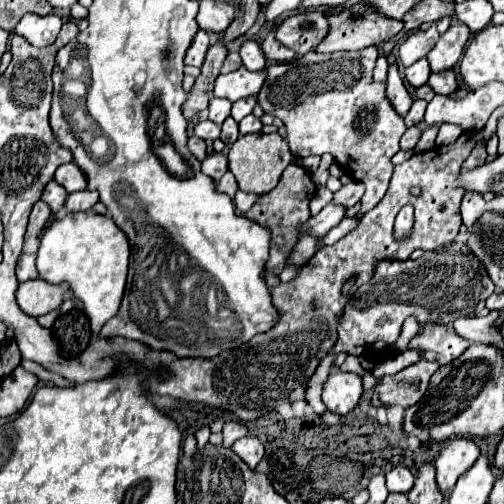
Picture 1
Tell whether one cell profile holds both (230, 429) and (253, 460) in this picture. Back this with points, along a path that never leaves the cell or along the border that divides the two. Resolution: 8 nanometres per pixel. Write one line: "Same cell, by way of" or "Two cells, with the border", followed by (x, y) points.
Two cells, with the border (232, 447), (232, 445), (237, 440), (239, 440), (239, 438), (244, 438), (245, 436), (248, 436), (252, 433)

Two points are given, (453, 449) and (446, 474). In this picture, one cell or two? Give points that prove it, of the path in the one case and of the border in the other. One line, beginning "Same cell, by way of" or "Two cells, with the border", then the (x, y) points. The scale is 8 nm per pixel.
Same cell, by way of (444, 462)

